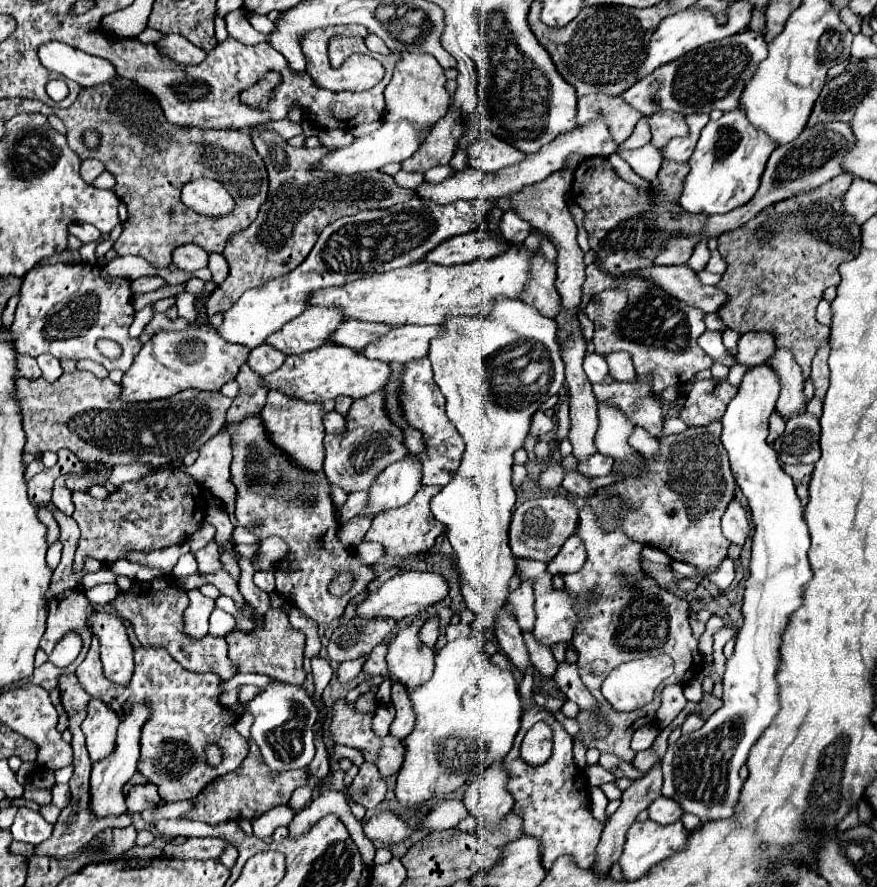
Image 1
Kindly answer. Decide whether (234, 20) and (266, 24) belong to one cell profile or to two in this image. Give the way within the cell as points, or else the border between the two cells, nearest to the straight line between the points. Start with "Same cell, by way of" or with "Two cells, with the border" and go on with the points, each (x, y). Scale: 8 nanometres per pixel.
Two cells, with the border (242, 8), (243, 15), (251, 24), (251, 27), (264, 33), (266, 36)

